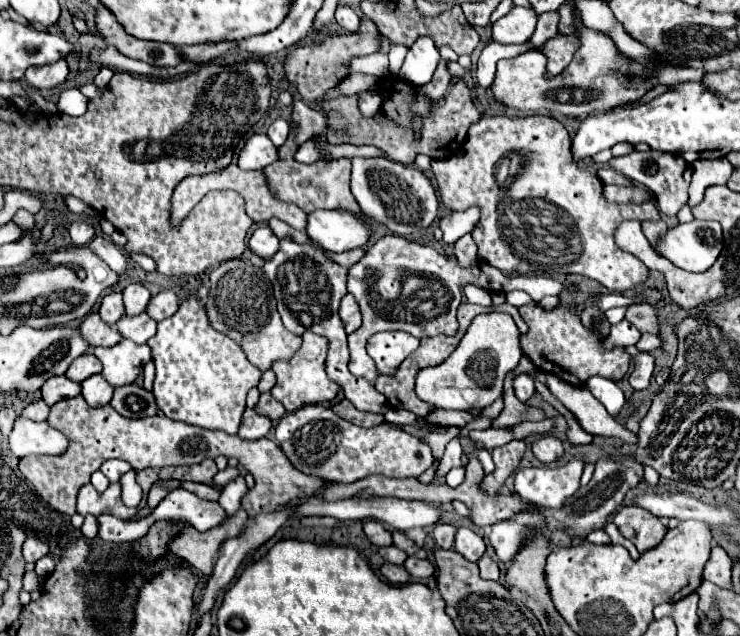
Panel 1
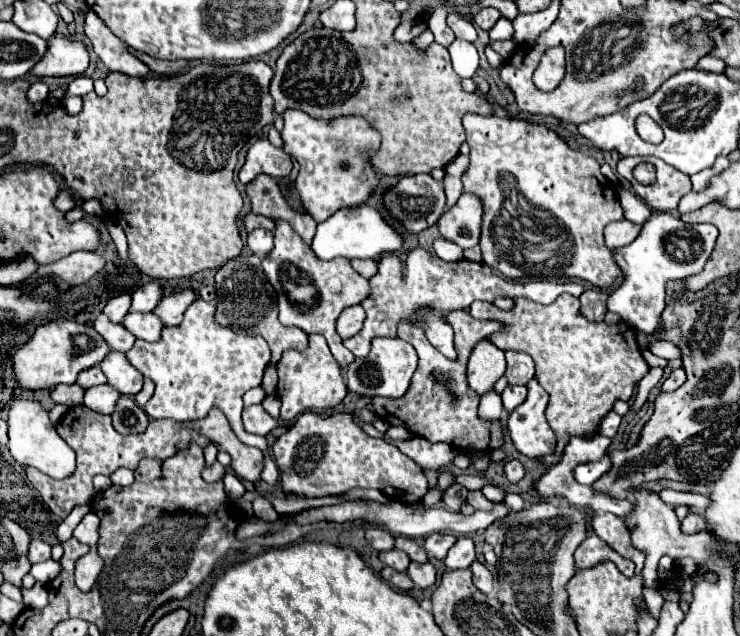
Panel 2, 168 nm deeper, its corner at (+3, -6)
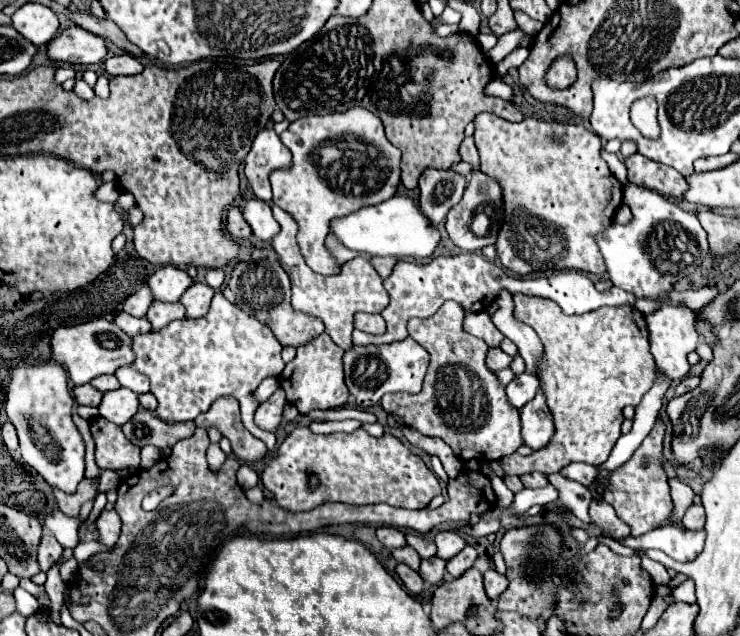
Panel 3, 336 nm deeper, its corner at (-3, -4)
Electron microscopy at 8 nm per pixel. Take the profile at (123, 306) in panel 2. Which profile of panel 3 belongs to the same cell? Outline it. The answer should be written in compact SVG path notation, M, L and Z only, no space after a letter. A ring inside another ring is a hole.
M144 285L138 293L134 293L132 297L128 297L128 299L124 301L124 311L126 311L128 315L132 315L132 317L144 317L152 301L154 301L154 299L152 299L152 293L150 293L150 289Z

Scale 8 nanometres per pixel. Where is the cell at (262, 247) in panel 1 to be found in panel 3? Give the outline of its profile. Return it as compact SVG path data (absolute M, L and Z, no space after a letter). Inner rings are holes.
M260 199L246 201L244 217L246 217L248 225L252 227L252 233L262 241L272 241L280 233L280 227L278 227L276 219L272 217L270 207Z

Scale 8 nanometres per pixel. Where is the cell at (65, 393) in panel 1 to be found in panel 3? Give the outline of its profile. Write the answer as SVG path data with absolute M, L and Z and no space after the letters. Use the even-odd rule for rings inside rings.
M88 383L74 387L72 393L74 393L74 399L76 399L78 405L92 405L92 407L96 407L100 403L100 397L102 397L102 393Z

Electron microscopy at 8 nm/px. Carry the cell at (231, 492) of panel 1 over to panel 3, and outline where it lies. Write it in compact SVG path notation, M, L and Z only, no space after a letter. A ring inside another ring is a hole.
M242 465L240 469L238 469L238 485L244 489L244 491L248 491L248 489L252 489L252 487L256 487L258 485L258 473L250 467L250 465Z

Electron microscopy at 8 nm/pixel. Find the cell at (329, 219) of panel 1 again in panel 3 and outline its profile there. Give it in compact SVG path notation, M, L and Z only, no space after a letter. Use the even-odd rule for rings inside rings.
M394 195L392 199L362 207L346 217L338 217L330 223L330 233L346 247L358 253L386 257L392 255L396 259L404 257L430 257L440 241L440 233L430 221L420 213L418 205L410 197Z

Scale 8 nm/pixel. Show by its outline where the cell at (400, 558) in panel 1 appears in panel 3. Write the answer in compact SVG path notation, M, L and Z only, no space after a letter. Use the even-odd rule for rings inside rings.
M400 547L400 549L392 549L392 557L398 561L398 563L406 563L408 567L412 567L414 571L418 571L420 567L420 555L412 549L412 547Z

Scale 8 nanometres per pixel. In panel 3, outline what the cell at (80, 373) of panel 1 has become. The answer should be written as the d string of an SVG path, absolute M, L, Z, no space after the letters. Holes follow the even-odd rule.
M100 375L100 377L96 377L96 379L92 379L90 381L90 385L92 387L96 387L98 391L110 391L110 389L118 389L120 387L120 383L116 381L116 377L114 375Z

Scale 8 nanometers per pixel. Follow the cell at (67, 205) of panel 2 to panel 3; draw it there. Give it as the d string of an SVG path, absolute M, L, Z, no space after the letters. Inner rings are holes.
M110 181L110 183L100 185L100 187L96 189L96 193L94 193L96 199L100 199L100 201L108 201L108 203L116 203L118 195L120 195L120 189L116 189L116 181Z

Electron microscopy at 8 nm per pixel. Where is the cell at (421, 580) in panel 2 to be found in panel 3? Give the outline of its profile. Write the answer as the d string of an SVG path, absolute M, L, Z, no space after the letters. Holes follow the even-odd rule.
M440 557L426 559L426 561L422 561L422 565L420 565L420 571L418 571L418 573L422 575L422 579L424 579L426 583L438 585L438 583L442 583L444 573L446 573L446 561L442 561Z

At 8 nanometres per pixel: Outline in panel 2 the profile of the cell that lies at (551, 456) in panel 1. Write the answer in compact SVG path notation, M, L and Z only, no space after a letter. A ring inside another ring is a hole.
M536 379L528 381L528 397L508 417L508 431L514 447L526 457L550 455L556 447L556 435L546 423L544 411L548 407L548 395L542 391Z

